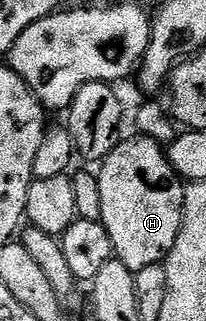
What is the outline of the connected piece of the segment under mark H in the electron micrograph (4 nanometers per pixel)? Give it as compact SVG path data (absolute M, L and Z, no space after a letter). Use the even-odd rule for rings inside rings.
M134 134L121 139L110 150L110 154L99 165L98 191L102 194L102 214L100 223L106 226L106 234L110 234L112 254L122 262L133 274L146 270L146 266L163 264L170 250L174 250L174 242L178 242L178 234L184 221L184 189L185 181L174 170L168 160L167 151L158 142L141 134Z

